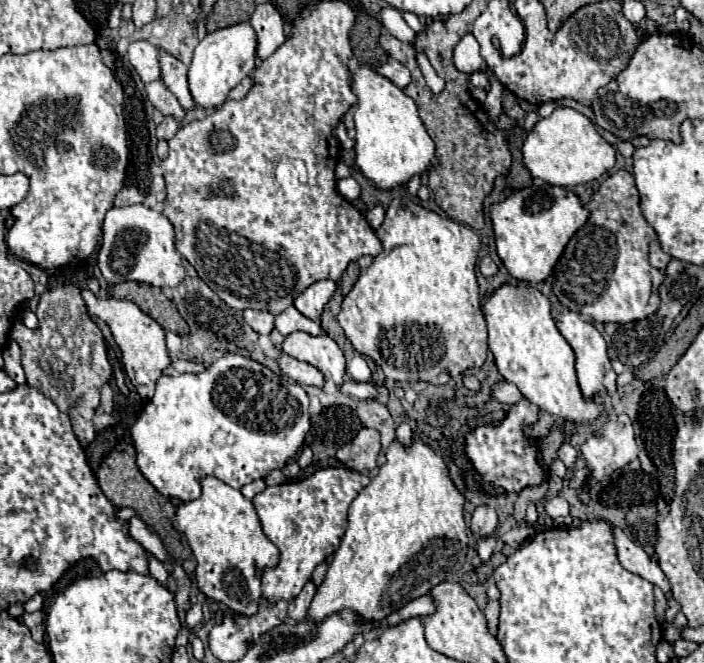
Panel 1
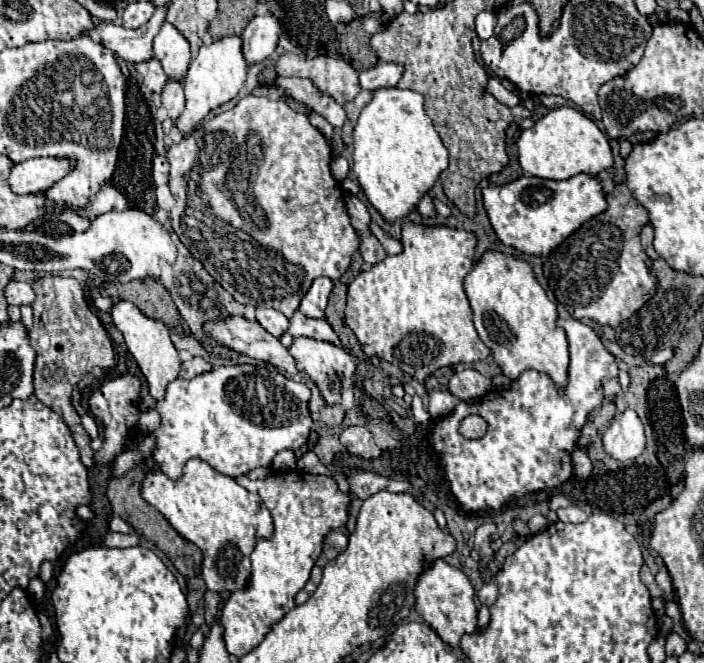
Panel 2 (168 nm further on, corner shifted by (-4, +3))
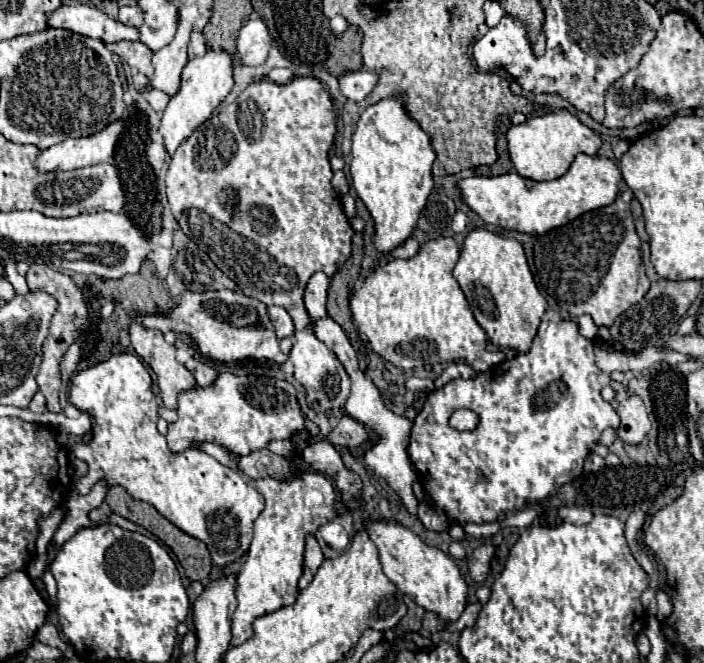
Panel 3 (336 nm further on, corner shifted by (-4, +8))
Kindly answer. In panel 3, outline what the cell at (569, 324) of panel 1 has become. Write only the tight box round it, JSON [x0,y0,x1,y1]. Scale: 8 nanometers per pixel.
[407,320,619,524]

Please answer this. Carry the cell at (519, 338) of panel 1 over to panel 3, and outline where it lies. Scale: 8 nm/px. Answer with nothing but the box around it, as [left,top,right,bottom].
[453,228,549,354]

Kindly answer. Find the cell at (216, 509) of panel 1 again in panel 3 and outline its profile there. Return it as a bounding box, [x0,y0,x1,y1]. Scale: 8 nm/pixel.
[69,354,265,568]

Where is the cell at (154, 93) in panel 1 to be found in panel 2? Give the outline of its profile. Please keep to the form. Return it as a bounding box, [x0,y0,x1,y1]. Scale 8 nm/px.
[135,59,169,93]

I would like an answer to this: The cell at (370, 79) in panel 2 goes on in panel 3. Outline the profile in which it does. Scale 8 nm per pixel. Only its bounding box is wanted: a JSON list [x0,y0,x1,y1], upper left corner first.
[339,70,379,100]

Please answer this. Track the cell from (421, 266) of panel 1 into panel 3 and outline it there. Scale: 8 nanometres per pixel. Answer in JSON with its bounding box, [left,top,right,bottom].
[349,236,505,372]

